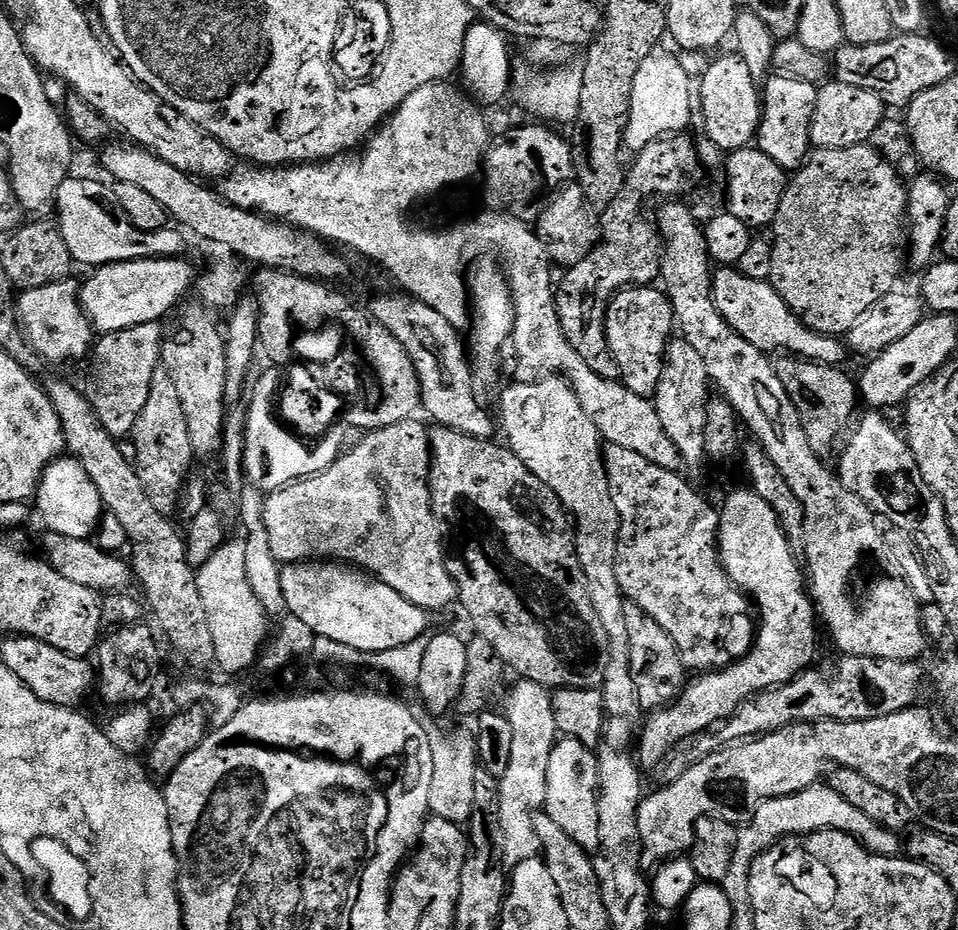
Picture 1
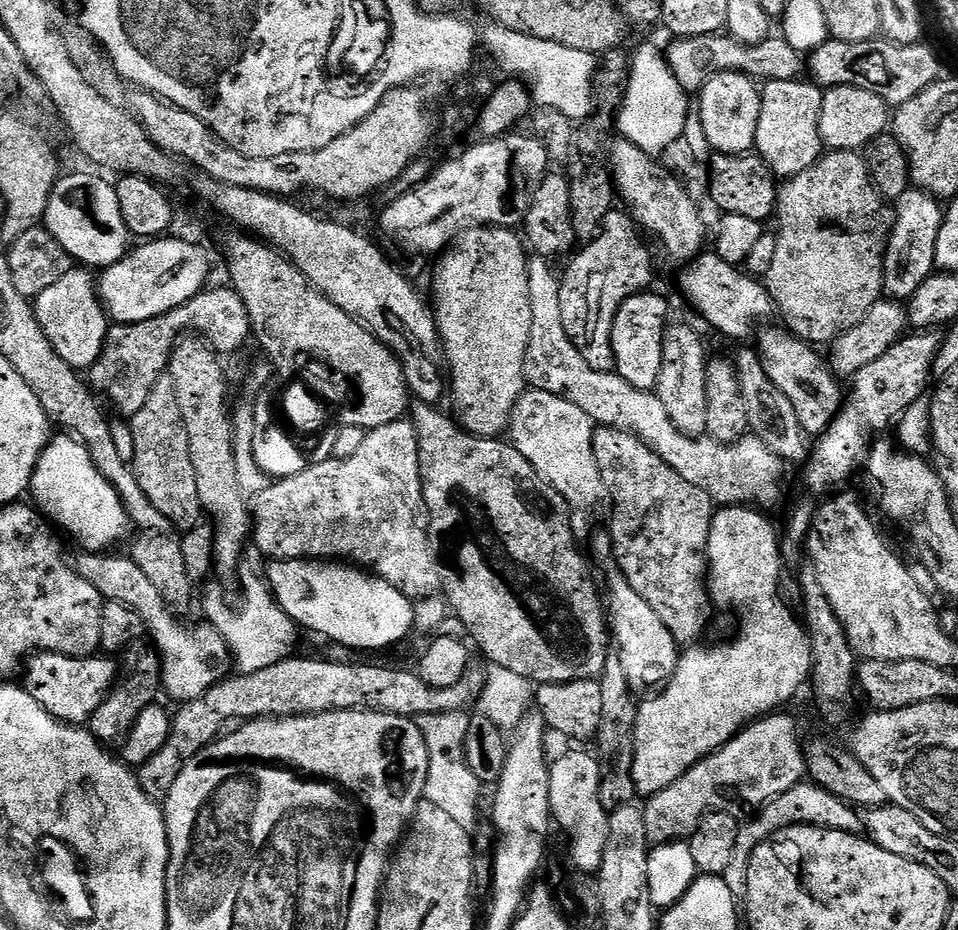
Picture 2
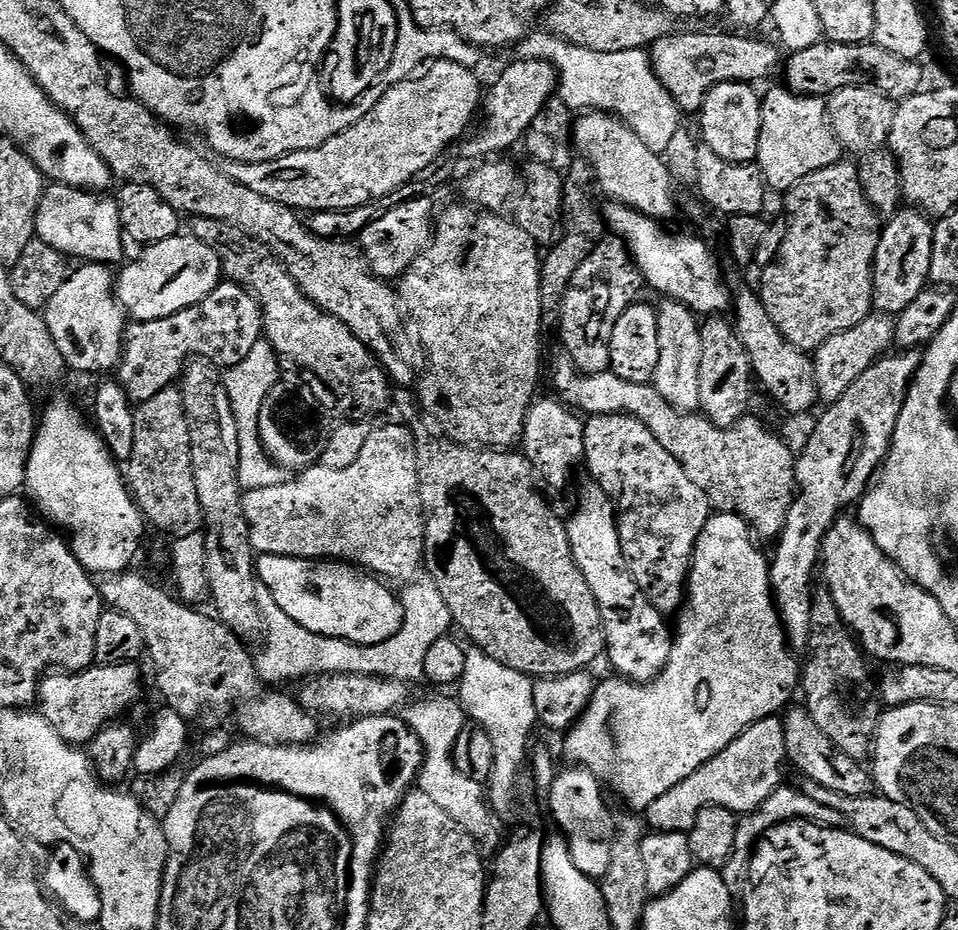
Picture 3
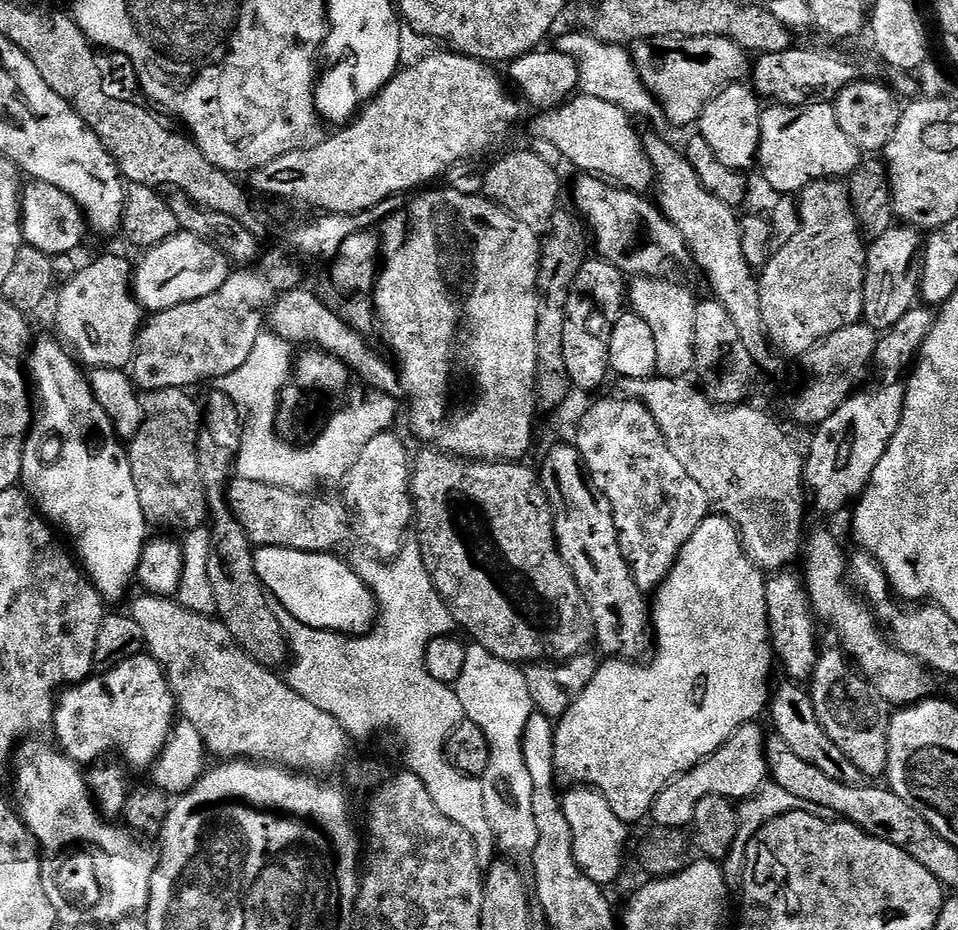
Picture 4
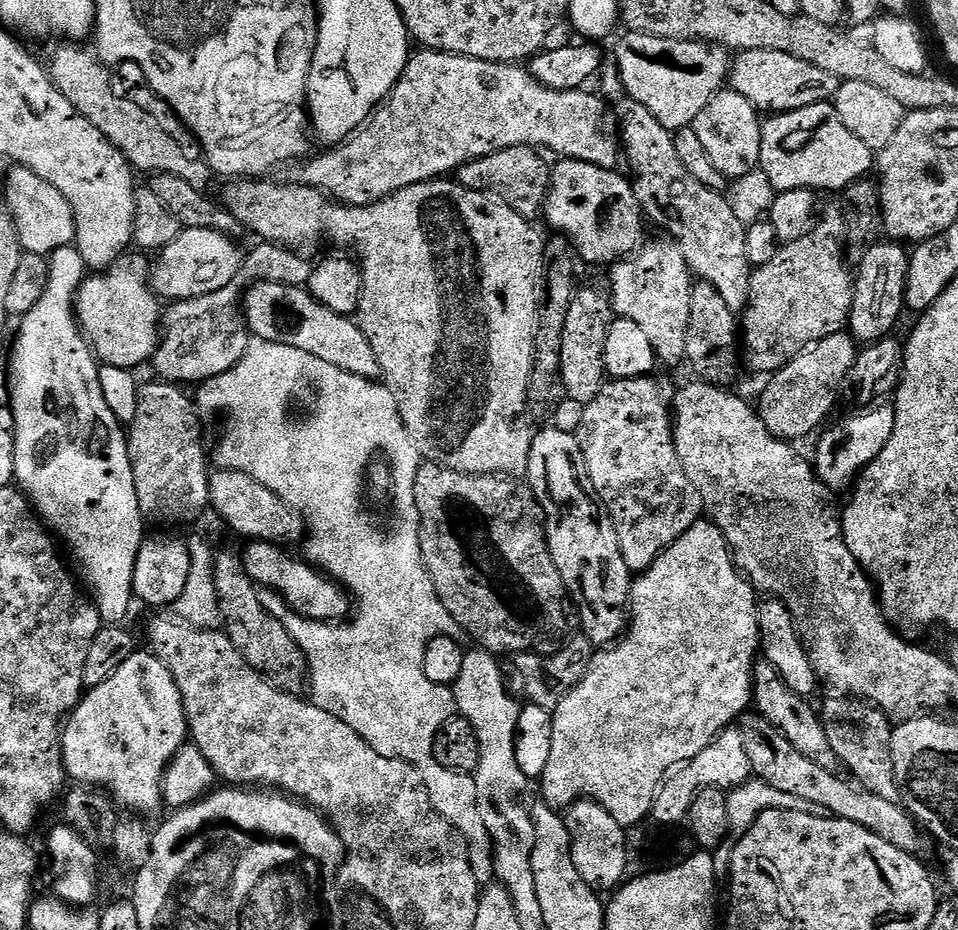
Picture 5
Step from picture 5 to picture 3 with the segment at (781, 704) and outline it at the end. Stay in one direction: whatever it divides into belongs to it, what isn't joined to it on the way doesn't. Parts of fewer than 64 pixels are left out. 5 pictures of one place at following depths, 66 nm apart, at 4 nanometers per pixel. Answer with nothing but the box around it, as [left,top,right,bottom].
[782,706,874,796]

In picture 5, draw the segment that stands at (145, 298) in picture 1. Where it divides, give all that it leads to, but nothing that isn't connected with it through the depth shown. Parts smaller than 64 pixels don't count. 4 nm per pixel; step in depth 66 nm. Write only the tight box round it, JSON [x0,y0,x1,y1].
[150,228,242,302]

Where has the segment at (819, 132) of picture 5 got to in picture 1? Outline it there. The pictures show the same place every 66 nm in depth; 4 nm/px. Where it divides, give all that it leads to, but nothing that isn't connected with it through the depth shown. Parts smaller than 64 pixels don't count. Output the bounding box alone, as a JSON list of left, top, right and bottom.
[755,74,817,170]

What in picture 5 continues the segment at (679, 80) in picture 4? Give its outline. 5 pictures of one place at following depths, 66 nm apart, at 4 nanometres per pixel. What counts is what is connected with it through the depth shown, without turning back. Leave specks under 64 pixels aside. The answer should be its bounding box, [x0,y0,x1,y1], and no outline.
[614,32,730,134]

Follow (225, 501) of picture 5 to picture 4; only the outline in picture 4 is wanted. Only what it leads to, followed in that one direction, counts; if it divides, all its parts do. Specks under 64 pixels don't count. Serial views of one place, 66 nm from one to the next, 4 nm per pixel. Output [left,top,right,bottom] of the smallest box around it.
[228,430,414,562]

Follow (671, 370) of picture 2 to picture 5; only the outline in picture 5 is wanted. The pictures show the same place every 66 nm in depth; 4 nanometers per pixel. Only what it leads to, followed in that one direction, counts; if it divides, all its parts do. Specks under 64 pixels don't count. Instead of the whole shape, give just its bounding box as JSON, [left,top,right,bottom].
[610,238,694,365]

